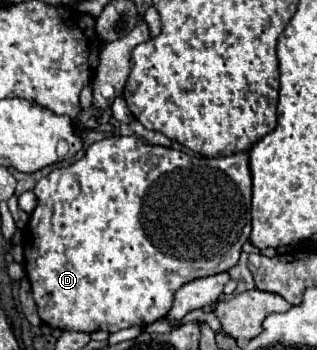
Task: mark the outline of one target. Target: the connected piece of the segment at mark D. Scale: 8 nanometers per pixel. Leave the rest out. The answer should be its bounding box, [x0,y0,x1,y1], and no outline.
[24,135,252,333]

